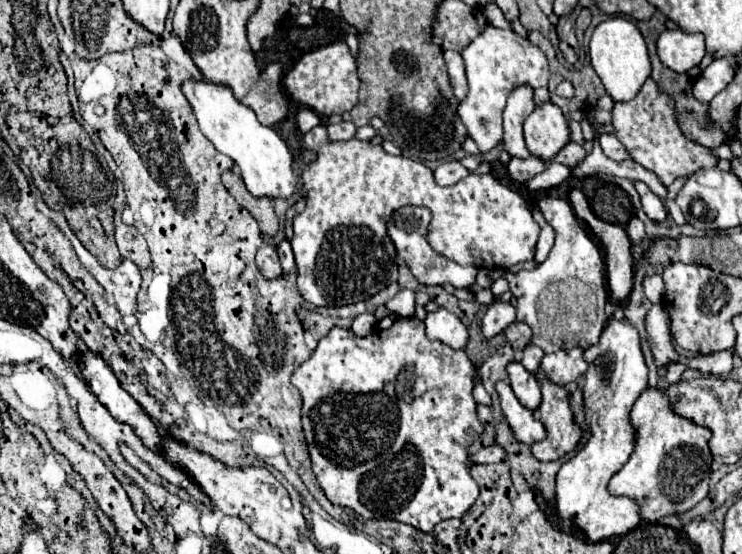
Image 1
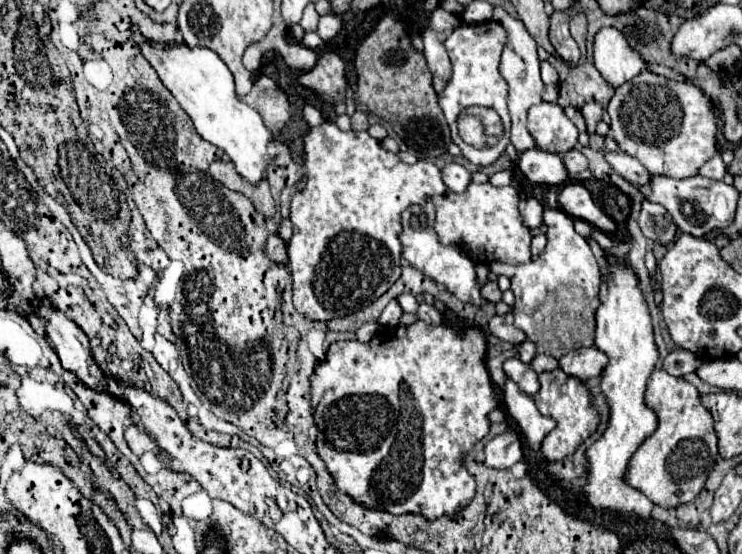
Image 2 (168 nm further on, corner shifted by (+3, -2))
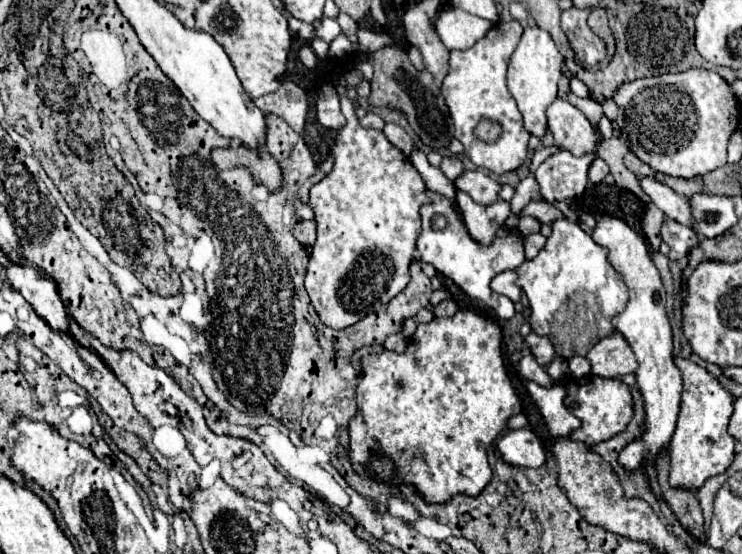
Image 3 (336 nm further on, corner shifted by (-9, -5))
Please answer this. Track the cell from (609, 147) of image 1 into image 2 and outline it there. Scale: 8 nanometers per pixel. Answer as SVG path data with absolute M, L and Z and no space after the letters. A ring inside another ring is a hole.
M604 150L604 158L612 166L614 172L618 172L622 178L626 178L632 184L646 184L650 180L648 170L634 156L630 156L622 150L616 150L616 152Z

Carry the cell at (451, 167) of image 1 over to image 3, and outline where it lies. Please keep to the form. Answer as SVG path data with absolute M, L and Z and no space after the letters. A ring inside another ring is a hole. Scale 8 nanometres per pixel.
M480 169L464 171L464 175L454 181L454 185L456 185L456 189L466 191L476 203L480 203L484 207L498 201L498 193L502 187L496 179L492 179L490 175L486 175Z

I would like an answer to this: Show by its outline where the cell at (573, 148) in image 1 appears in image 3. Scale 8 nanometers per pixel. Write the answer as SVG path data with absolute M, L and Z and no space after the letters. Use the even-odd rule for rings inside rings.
M598 157L598 159L592 163L592 167L590 167L590 183L592 183L592 185L598 185L598 183L604 181L606 175L608 175L608 165Z

